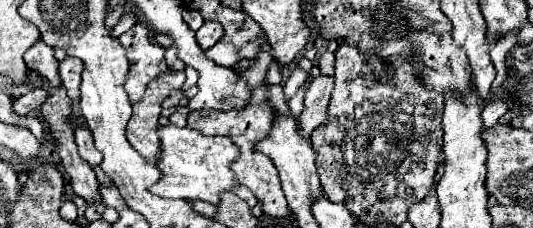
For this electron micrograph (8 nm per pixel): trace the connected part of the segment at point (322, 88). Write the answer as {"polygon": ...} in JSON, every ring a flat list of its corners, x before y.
{"polygon":[[320,75,310,83,304,95,304,111,296,119,298,131,302,133,302,137,310,137,314,129,318,129,320,125,326,125,328,101,330,101,332,89,334,89,334,79,326,75]]}

